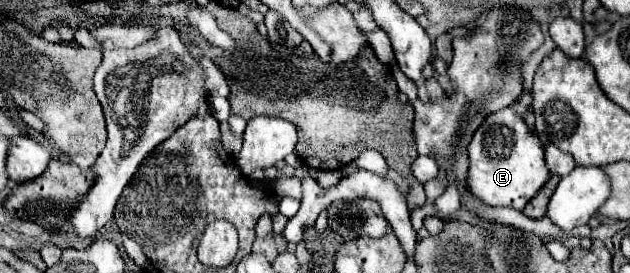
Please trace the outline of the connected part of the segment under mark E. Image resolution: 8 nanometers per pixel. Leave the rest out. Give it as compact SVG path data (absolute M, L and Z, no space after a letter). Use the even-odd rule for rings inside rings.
M525 93L513 105L489 115L469 143L469 189L491 207L513 207L521 211L551 177L545 163L545 147L539 135L523 121L529 105L531 95Z

